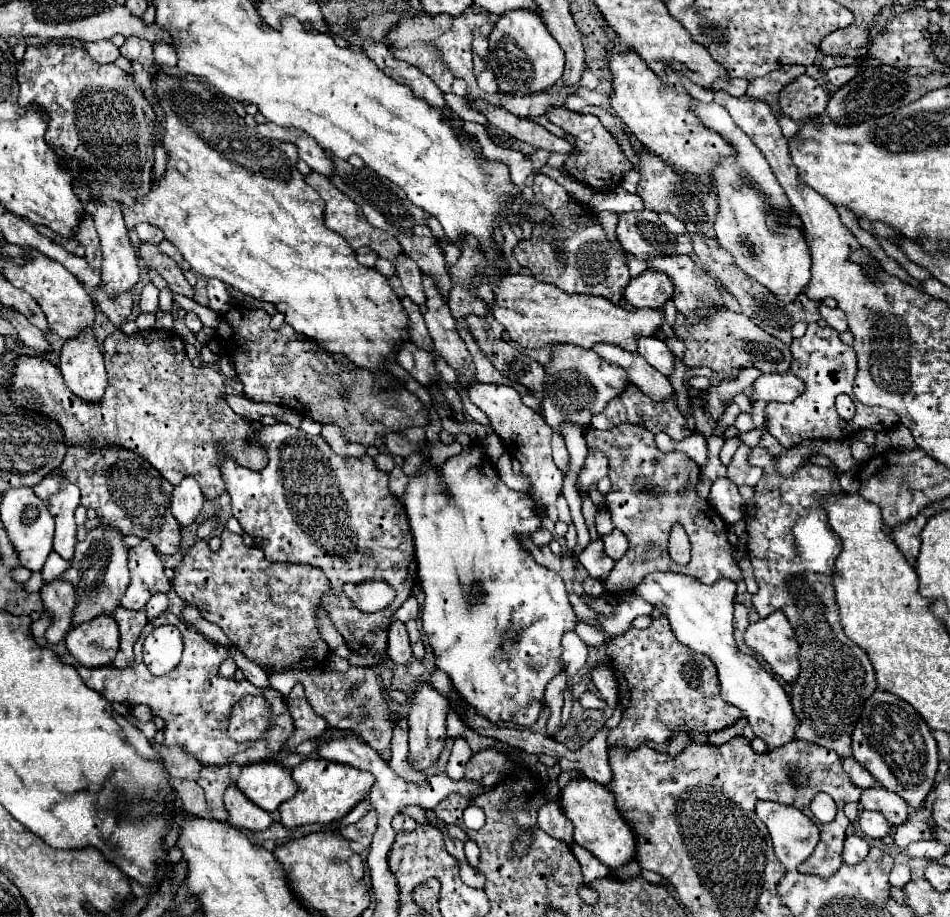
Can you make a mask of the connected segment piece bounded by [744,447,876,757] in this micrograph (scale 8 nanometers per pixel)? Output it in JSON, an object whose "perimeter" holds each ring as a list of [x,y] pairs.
{"perimeter":[[[756,447],[748,461],[764,469],[764,479],[744,505],[748,533],[748,559],[758,581],[758,593],[752,603],[760,617],[782,611],[800,643],[800,675],[792,683],[790,701],[798,719],[796,739],[818,743],[836,751],[840,757],[852,755],[852,731],[858,723],[866,699],[876,691],[874,669],[868,655],[852,643],[838,619],[834,587],[830,581],[834,559],[842,541],[828,525],[826,511],[818,505],[824,493],[842,491],[838,477],[816,465],[804,465],[792,477],[780,477],[774,469],[772,455]]]}

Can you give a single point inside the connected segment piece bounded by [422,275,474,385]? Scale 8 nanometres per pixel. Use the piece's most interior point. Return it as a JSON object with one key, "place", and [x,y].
{"place":[442,326]}

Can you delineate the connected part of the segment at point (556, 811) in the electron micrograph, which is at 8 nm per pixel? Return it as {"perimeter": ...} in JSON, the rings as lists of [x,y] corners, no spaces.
{"perimeter":[[[548,801],[538,811],[538,827],[544,829],[548,835],[566,841],[568,845],[574,843],[572,839],[572,821],[564,815],[558,801]]]}

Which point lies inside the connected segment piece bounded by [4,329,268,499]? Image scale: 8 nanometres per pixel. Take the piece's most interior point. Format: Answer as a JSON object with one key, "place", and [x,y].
{"place":[173,414]}

